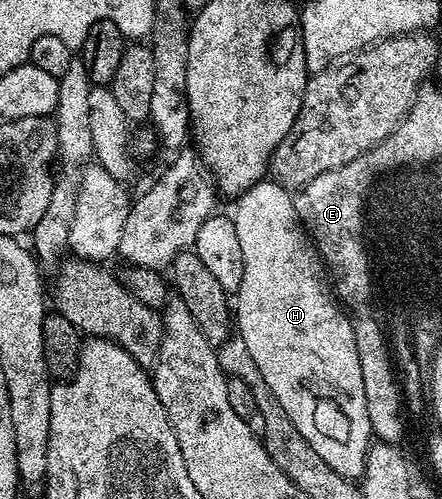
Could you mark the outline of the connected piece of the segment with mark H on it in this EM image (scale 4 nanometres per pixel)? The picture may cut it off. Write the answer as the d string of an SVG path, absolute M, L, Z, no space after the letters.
M271 179L253 184L235 201L232 219L240 241L242 274L234 296L234 322L269 392L321 460L349 480L359 479L373 439L353 321L340 311L328 272L296 214L293 195Z

